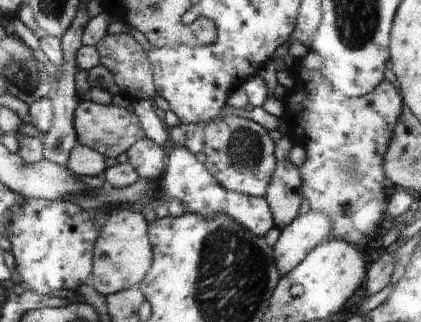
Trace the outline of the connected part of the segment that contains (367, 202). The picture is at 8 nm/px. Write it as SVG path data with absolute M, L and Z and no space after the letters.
M289 70L293 76L293 88L287 90L283 98L285 114L279 118L281 124L287 128L287 134L293 144L299 144L307 152L305 166L299 170L303 178L303 202L307 208L315 212L329 214L333 228L329 230L329 240L345 240L353 246L359 246L365 242L369 234L375 232L379 222L383 220L385 212L385 194L381 190L381 178L383 178L383 156L387 150L387 142L391 142L389 136L393 136L397 116L401 116L401 98L397 96L395 88L385 80L381 82L373 92L359 96L359 98L347 98L341 92L335 92L331 84L327 84L319 70Z

